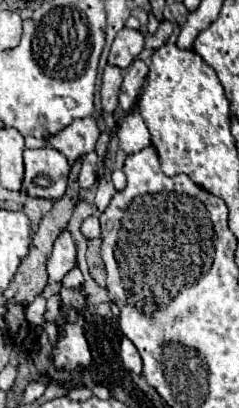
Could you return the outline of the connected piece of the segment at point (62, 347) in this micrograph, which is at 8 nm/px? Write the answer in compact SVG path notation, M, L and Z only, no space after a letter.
M74 317L74 325L62 325L60 339L54 347L54 363L56 367L64 369L76 369L90 363L90 349L84 339L84 321L80 317Z

